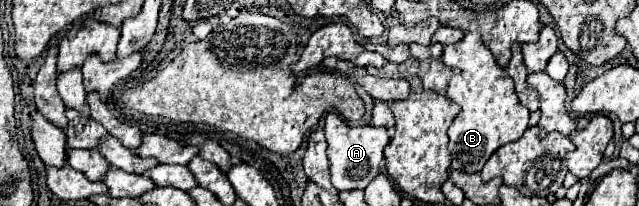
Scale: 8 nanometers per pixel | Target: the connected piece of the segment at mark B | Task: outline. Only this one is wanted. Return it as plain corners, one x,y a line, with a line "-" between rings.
469,32
461,42
445,46
443,62
461,70
459,76
451,78
447,88
447,98
461,106
459,116
449,126
449,150
453,156
451,168
467,174
479,172
497,148
523,136
529,122
529,110
517,100
513,80
497,66
479,32

